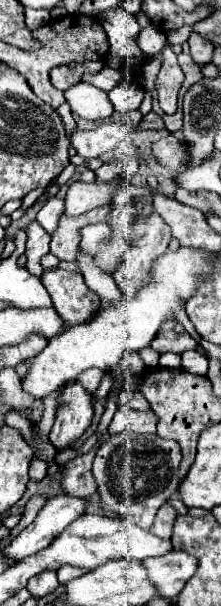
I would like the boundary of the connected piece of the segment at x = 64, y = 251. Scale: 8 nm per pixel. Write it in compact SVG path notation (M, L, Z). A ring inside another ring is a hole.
M99 206L99 208L93 208L93 210L89 210L85 214L79 214L79 216L63 214L57 230L53 232L51 252L59 260L75 262L77 246L79 246L79 240L81 240L81 228L87 226L87 224L95 224L99 220L105 220L109 216L107 212L109 212L109 206Z

